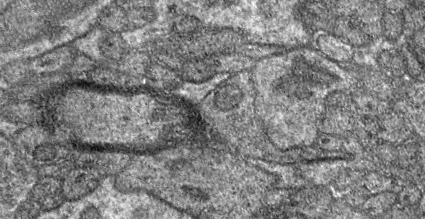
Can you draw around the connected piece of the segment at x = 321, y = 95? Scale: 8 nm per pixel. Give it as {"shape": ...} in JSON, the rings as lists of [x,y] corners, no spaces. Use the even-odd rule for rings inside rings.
{"shape":[[[308,45],[256,60],[251,72],[255,86],[255,110],[271,142],[281,150],[314,146],[319,136],[319,119],[326,110],[327,97],[336,91],[352,92],[358,87],[358,66],[340,64]]]}

